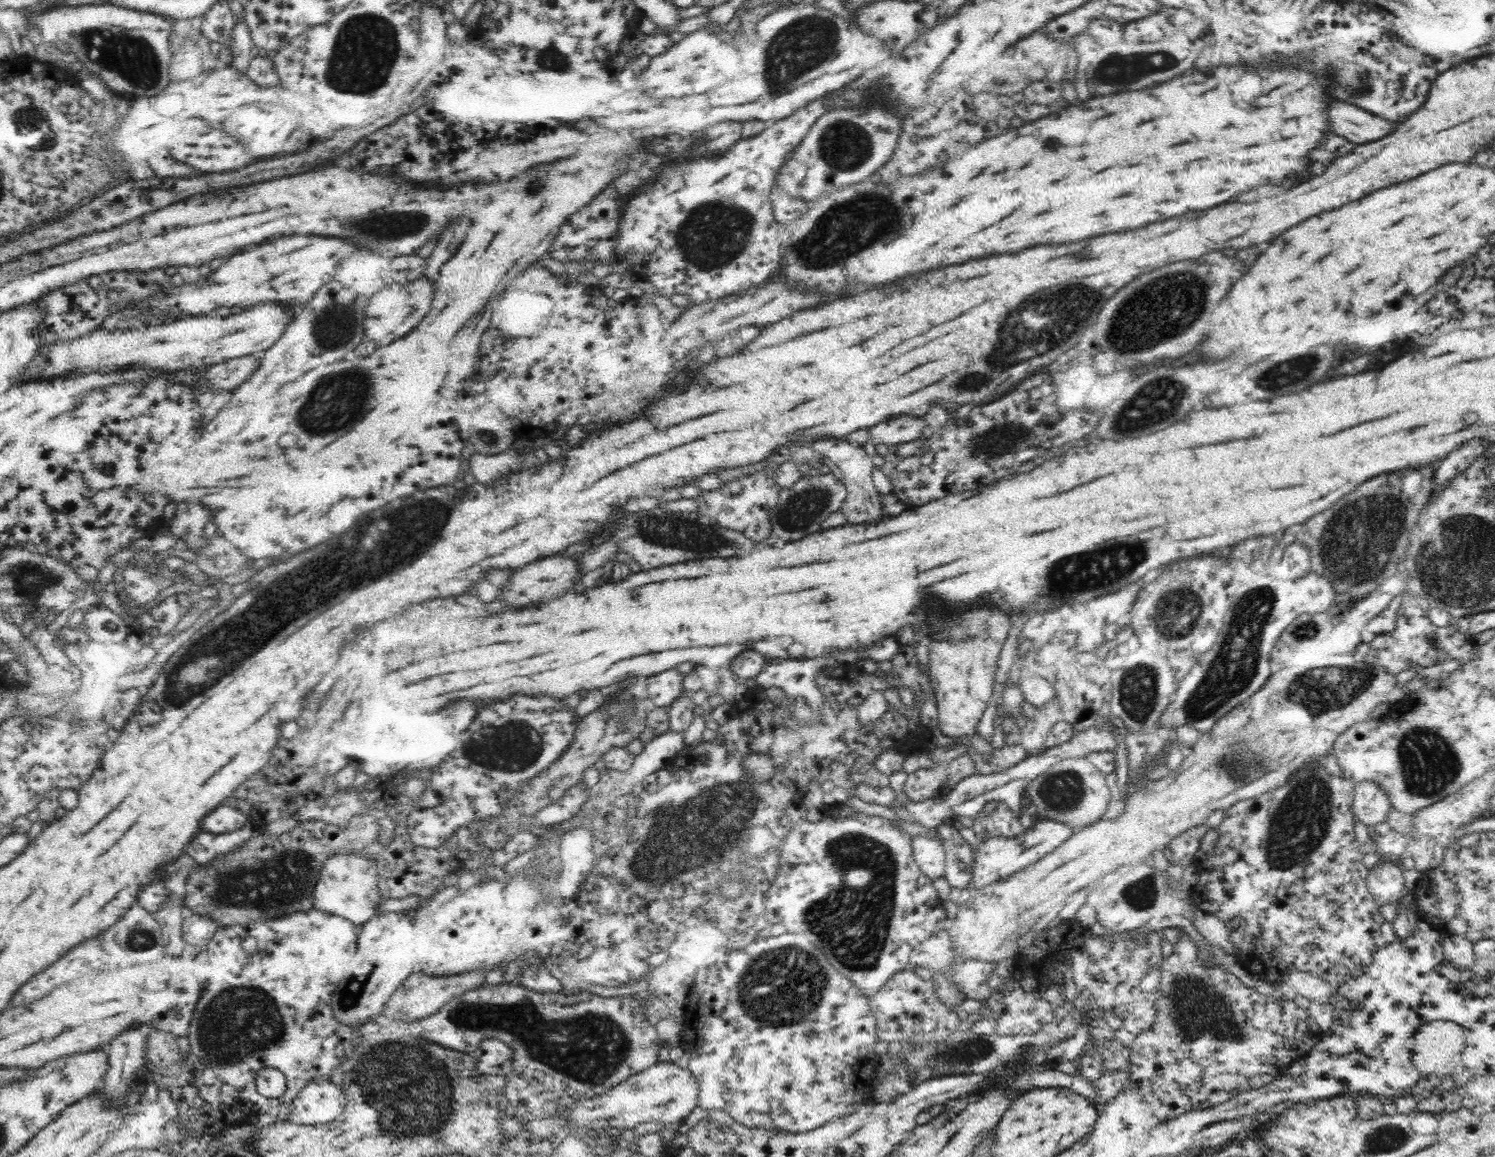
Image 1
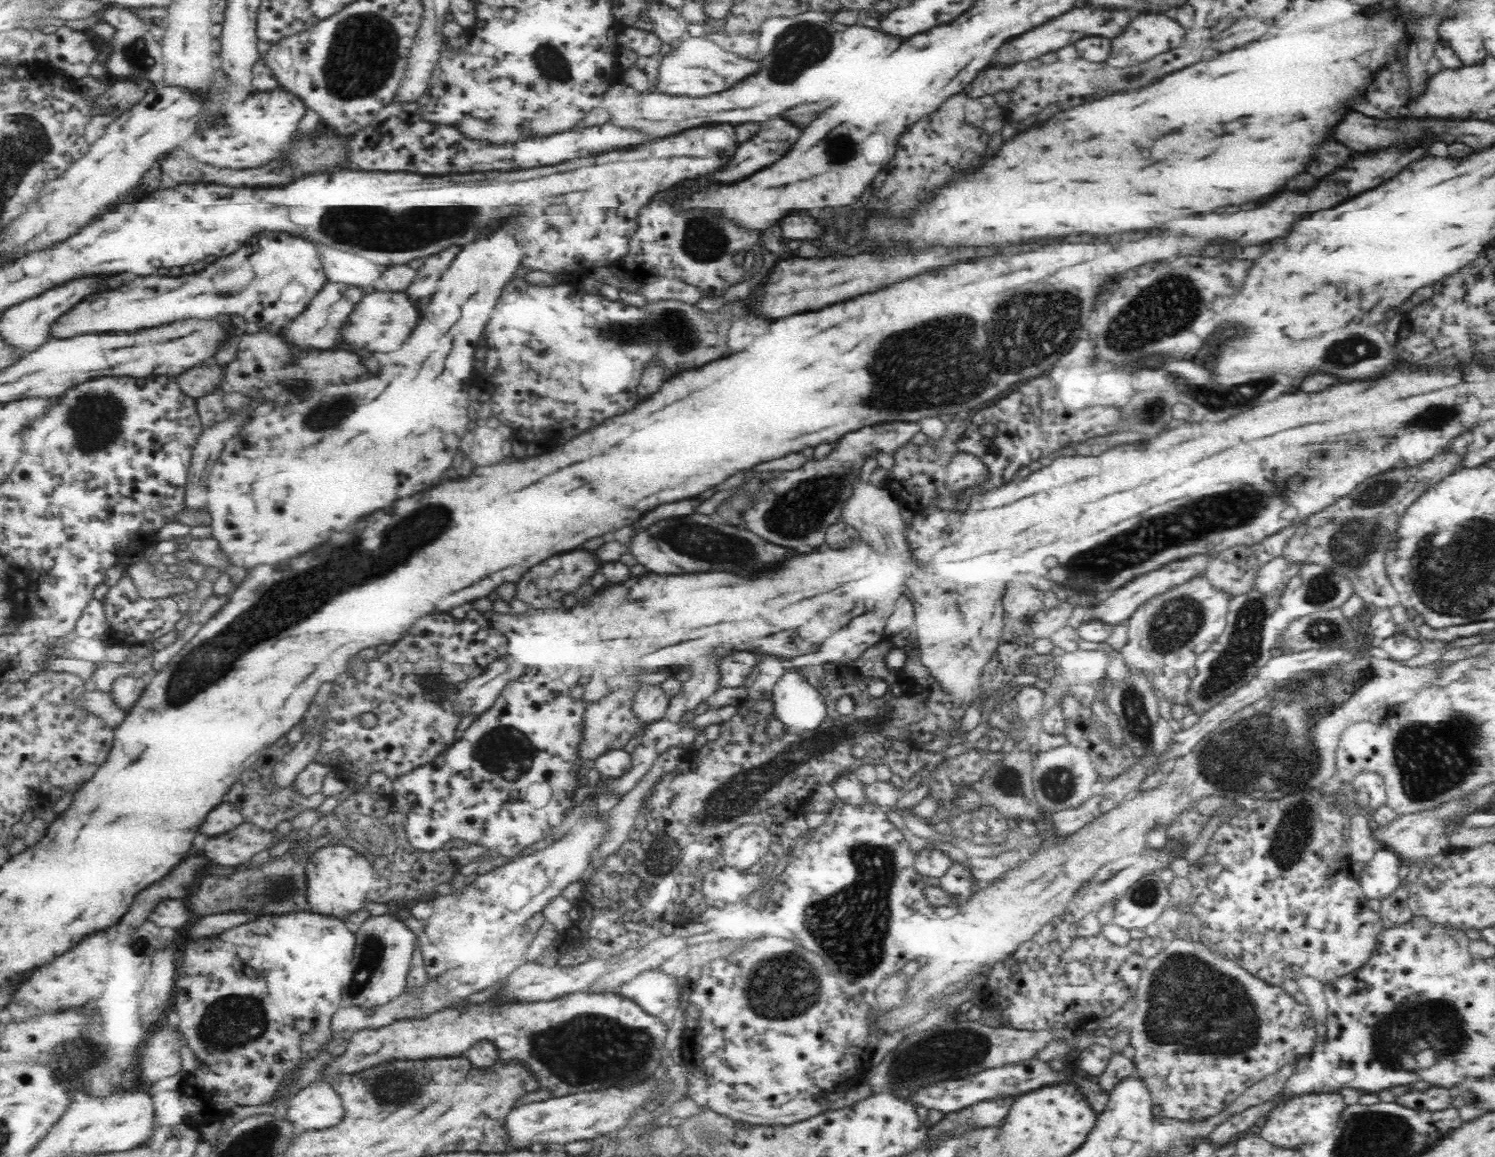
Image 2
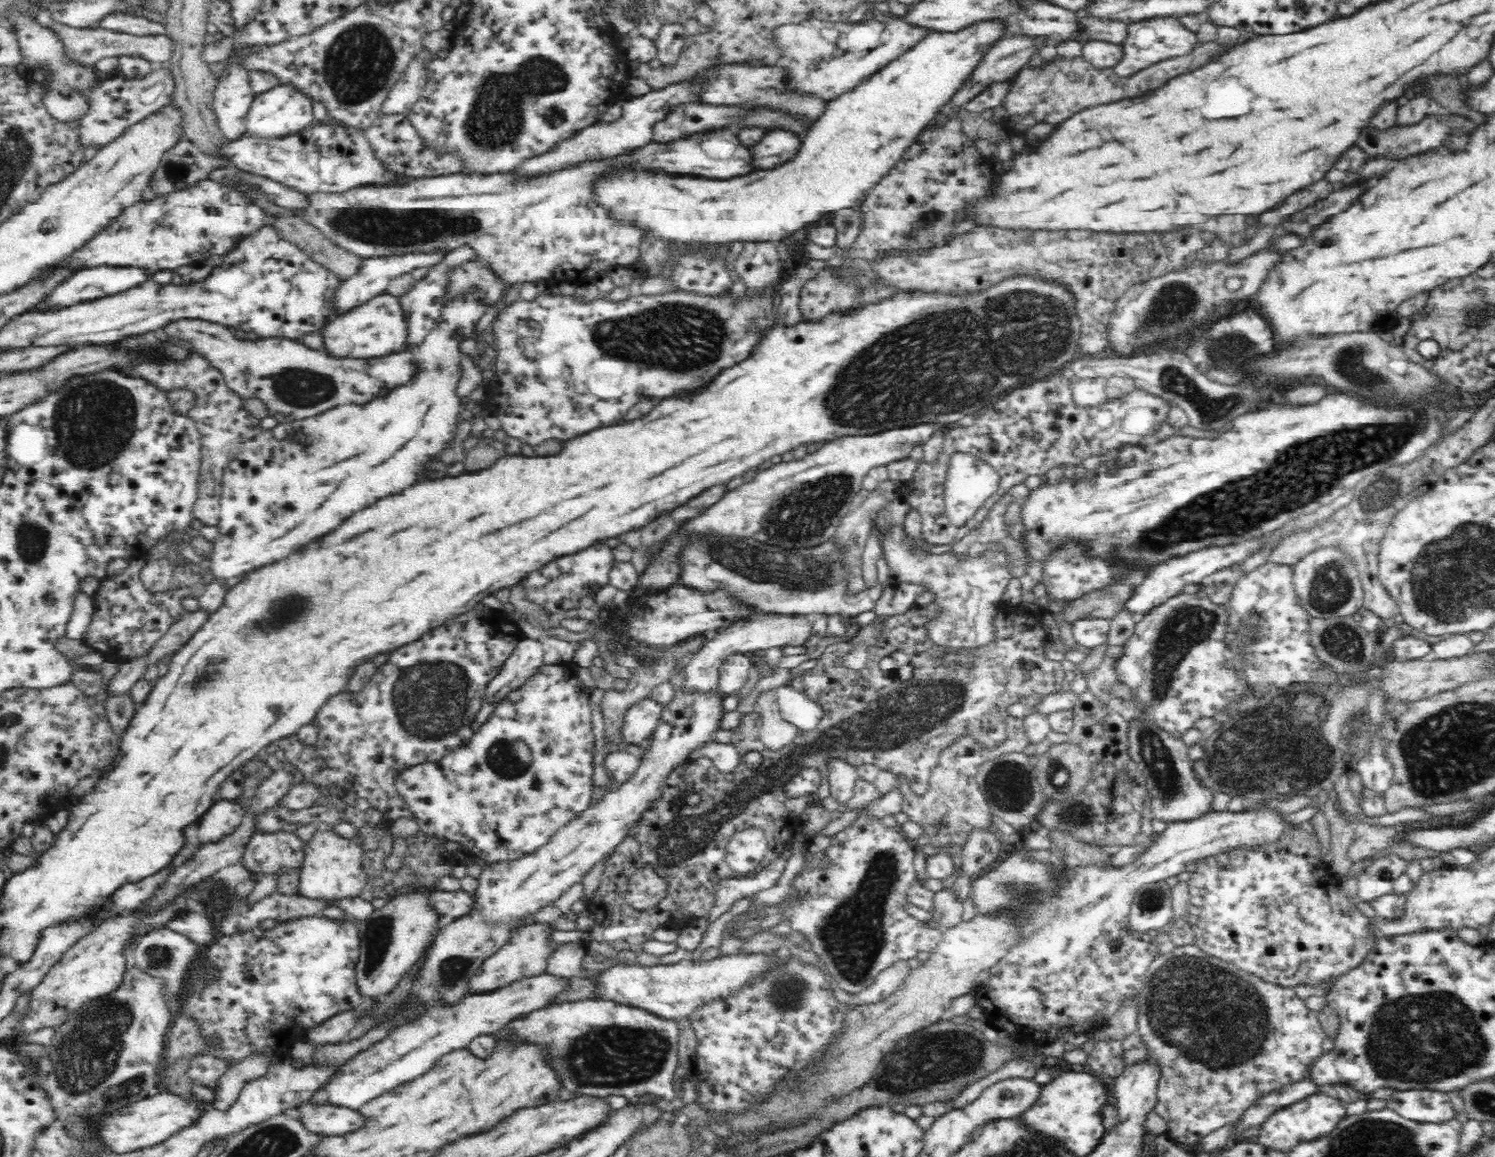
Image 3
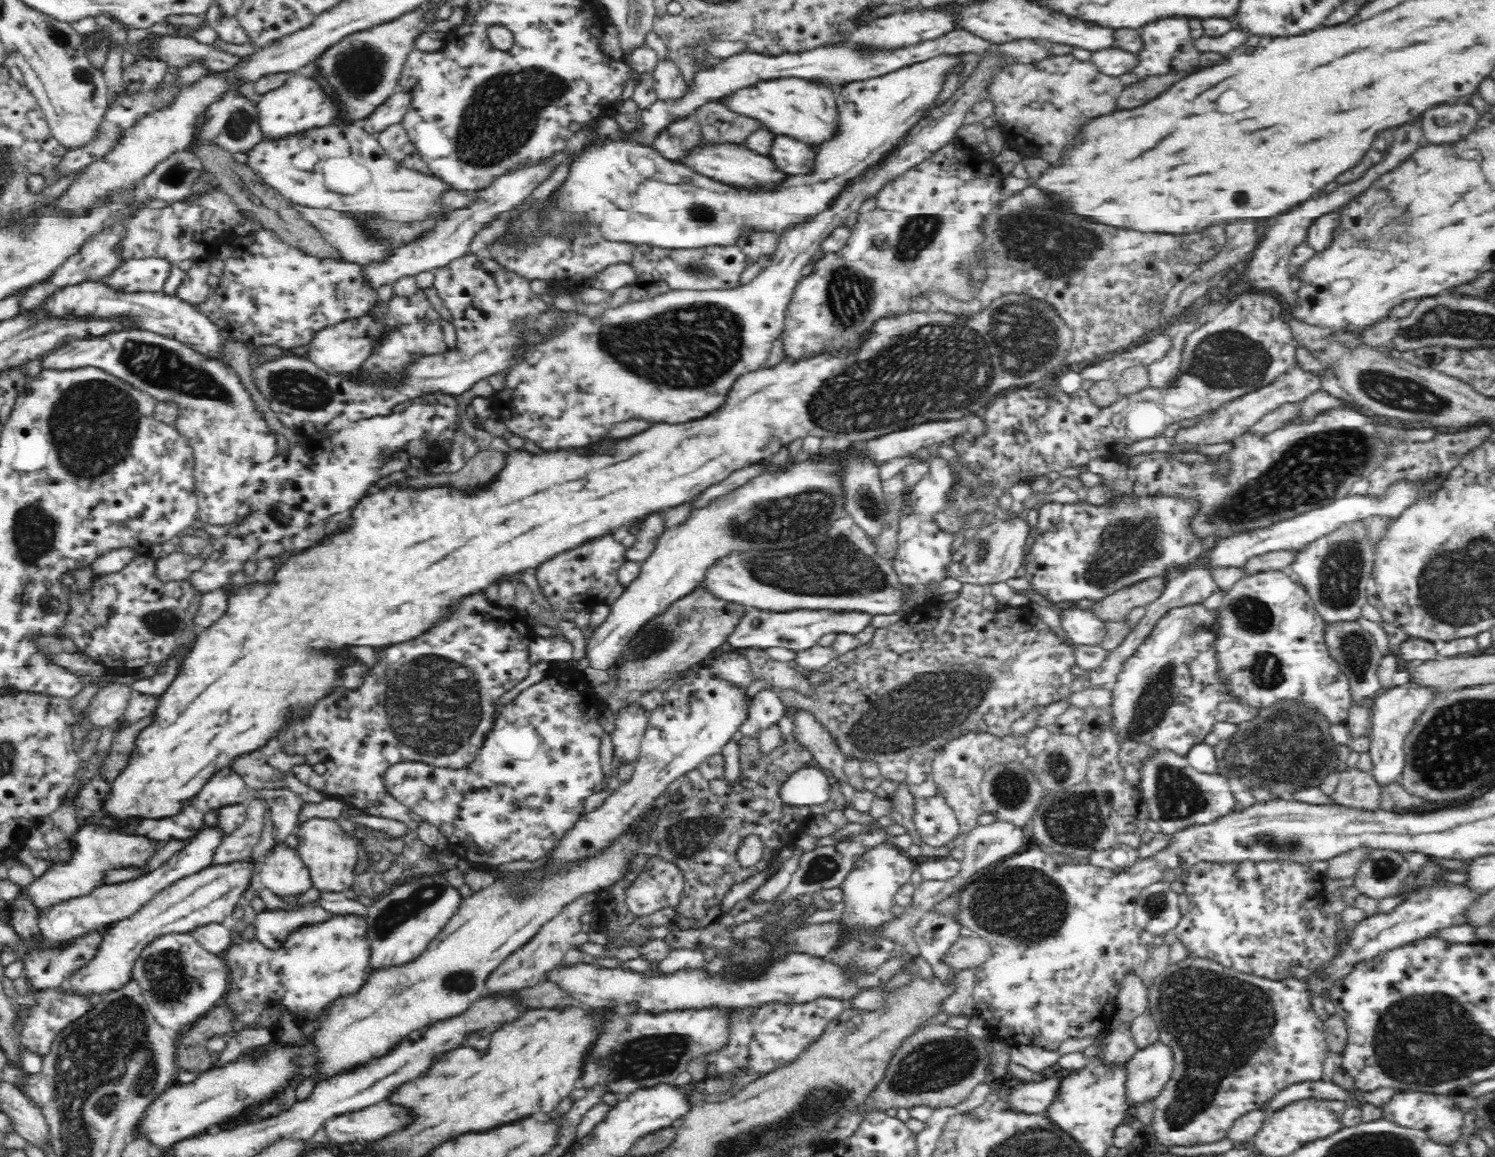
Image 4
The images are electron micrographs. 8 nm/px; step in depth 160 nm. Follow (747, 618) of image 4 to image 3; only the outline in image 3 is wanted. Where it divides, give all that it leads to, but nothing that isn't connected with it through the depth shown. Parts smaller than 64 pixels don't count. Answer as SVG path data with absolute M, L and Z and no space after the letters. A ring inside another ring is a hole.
M786 616L786 618L762 618L762 622L750 622L750 626L730 626L730 630L722 630L714 640L706 642L690 660L683 663L680 670L686 674L684 686L680 691L700 692L725 696L719 687L720 678L718 673L722 662L731 655L753 655L781 646L805 646L810 645L819 638L819 626L810 626L812 622L806 622L796 616Z

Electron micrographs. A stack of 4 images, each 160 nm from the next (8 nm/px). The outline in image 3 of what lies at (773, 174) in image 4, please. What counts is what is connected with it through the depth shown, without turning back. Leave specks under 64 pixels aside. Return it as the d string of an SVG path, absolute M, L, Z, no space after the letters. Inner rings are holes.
M731 126L710 129L705 132L695 132L692 136L674 139L665 143L652 140L644 146L634 147L626 154L620 156L612 156L606 159L590 159L586 162L580 162L578 166L568 166L562 170L550 172L550 174L541 174L538 176L519 176L515 171L506 173L495 172L494 174L464 174L456 173L446 176L430 176L430 177L406 177L398 176L396 182L388 182L388 184L364 184L364 186L354 186L348 188L344 192L310 192L304 195L303 205L296 208L290 208L296 217L299 217L304 223L310 224L314 229L318 229L324 238L332 241L338 247L362 257L363 259L402 256L404 254L424 254L424 252L447 252L460 248L461 246L469 246L475 250L475 254L485 263L490 263L490 268L495 273L500 273L501 278L514 288L522 288L522 290L530 290L530 288L540 279L555 280L558 276L576 275L581 278L584 270L588 268L594 269L596 272L605 273L607 270L615 266L628 266L633 264L639 255L639 246L643 237L641 230L633 222L619 220L619 218L610 218L610 209L604 207L600 201L595 198L595 185L602 181L603 178L612 176L613 173L630 173L638 171L638 173L665 173L668 175L682 175L682 177L702 177L715 180L723 180L734 177L746 176L752 174L756 169L750 165L749 147L745 147L738 139L737 131Z

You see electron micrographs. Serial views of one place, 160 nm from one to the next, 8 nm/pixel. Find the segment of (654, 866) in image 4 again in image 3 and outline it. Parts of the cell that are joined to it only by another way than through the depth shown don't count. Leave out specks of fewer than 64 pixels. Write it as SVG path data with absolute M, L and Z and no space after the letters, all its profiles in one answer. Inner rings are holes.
M651 866L635 869L634 873L625 879L626 902L638 910L651 909L656 906L667 893L667 884Z

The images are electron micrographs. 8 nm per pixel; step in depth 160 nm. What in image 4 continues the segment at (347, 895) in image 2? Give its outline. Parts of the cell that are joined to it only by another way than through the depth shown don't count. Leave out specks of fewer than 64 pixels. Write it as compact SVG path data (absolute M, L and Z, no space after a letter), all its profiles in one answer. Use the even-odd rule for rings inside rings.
M310 818L300 822L294 834L298 839L296 850L309 870L311 888L323 893L348 893L356 882L356 876L366 871L366 864L359 860L356 841L336 819Z

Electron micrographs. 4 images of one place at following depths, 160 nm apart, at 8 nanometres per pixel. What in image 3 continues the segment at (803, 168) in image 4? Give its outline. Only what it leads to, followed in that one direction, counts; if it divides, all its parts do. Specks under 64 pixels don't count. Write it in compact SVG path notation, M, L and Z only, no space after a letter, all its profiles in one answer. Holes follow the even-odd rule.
M770 128L764 132L757 143L749 147L750 165L754 169L774 169L788 162L798 154L801 139L784 129Z

